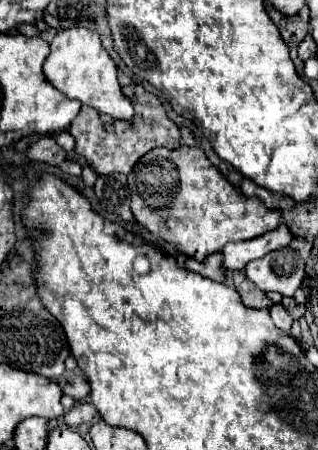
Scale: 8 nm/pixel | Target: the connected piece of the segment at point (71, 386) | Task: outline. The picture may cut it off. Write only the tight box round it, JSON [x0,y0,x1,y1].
[63,375,89,403]

